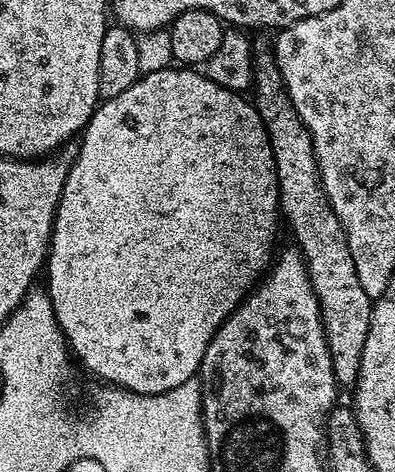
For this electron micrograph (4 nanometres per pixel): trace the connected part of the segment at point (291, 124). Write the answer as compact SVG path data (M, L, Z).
M264 40L255 41L251 57L254 77L254 103L256 112L262 118L272 157L276 167L276 179L280 185L279 211L288 219L296 235L295 247L304 258L308 277L314 294L320 303L320 317L324 323L324 337L330 350L332 369L337 385L355 385L362 358L362 346L366 346L368 320L372 316L373 297L362 290L358 282L358 270L354 270L354 258L346 238L346 230L334 214L320 177L320 167L314 154L310 130L290 102L284 88L284 79L276 65L276 53Z

